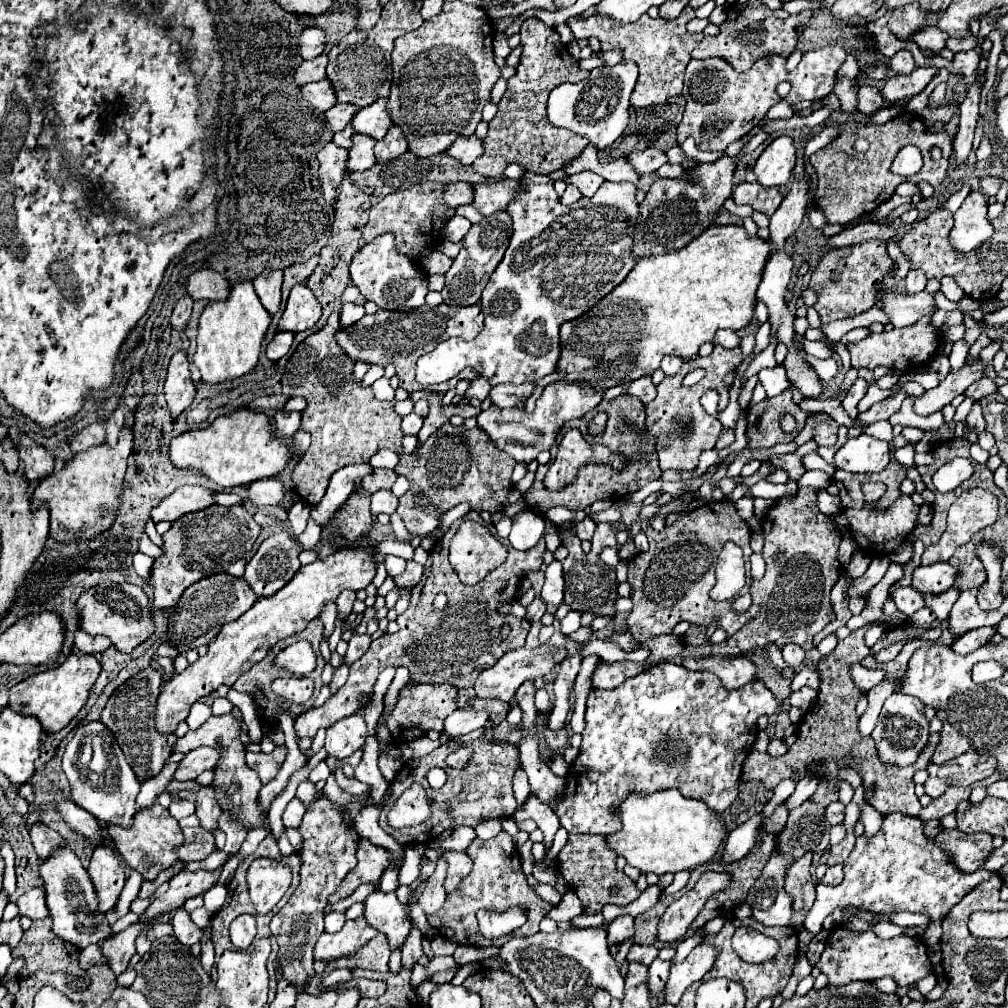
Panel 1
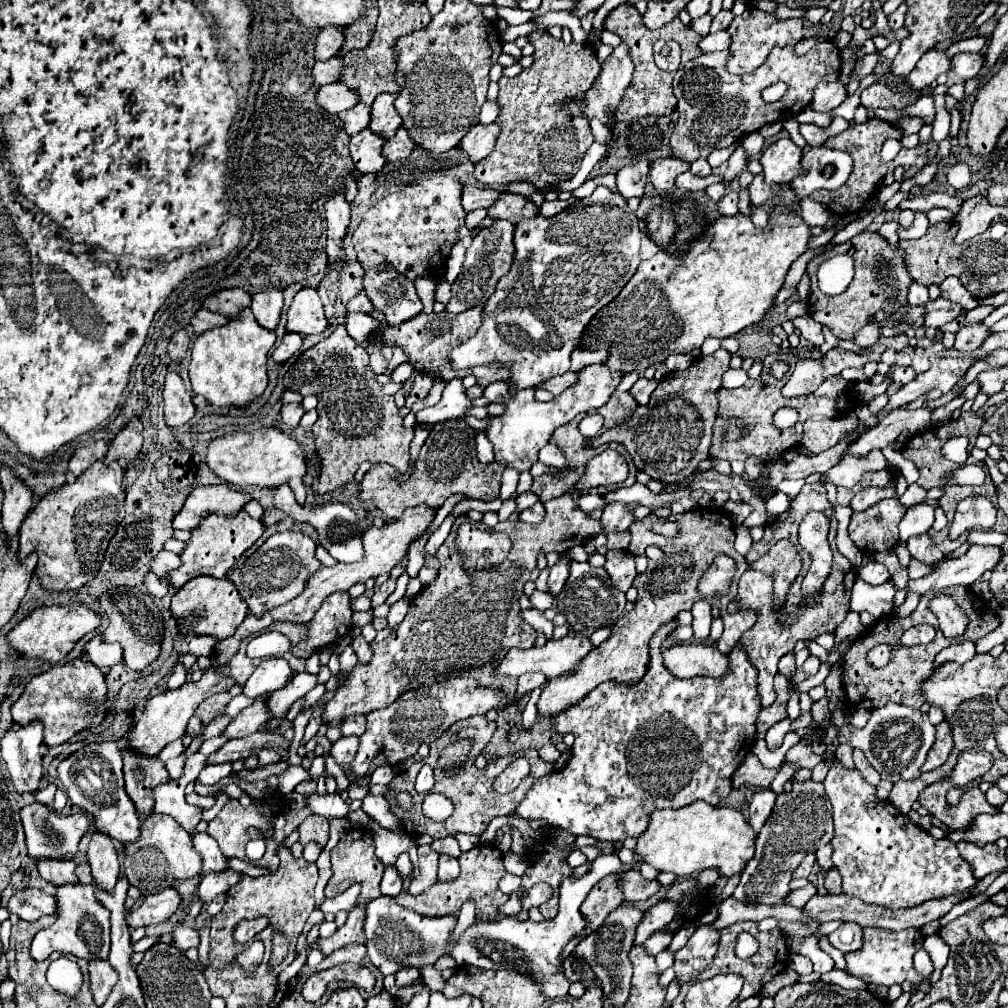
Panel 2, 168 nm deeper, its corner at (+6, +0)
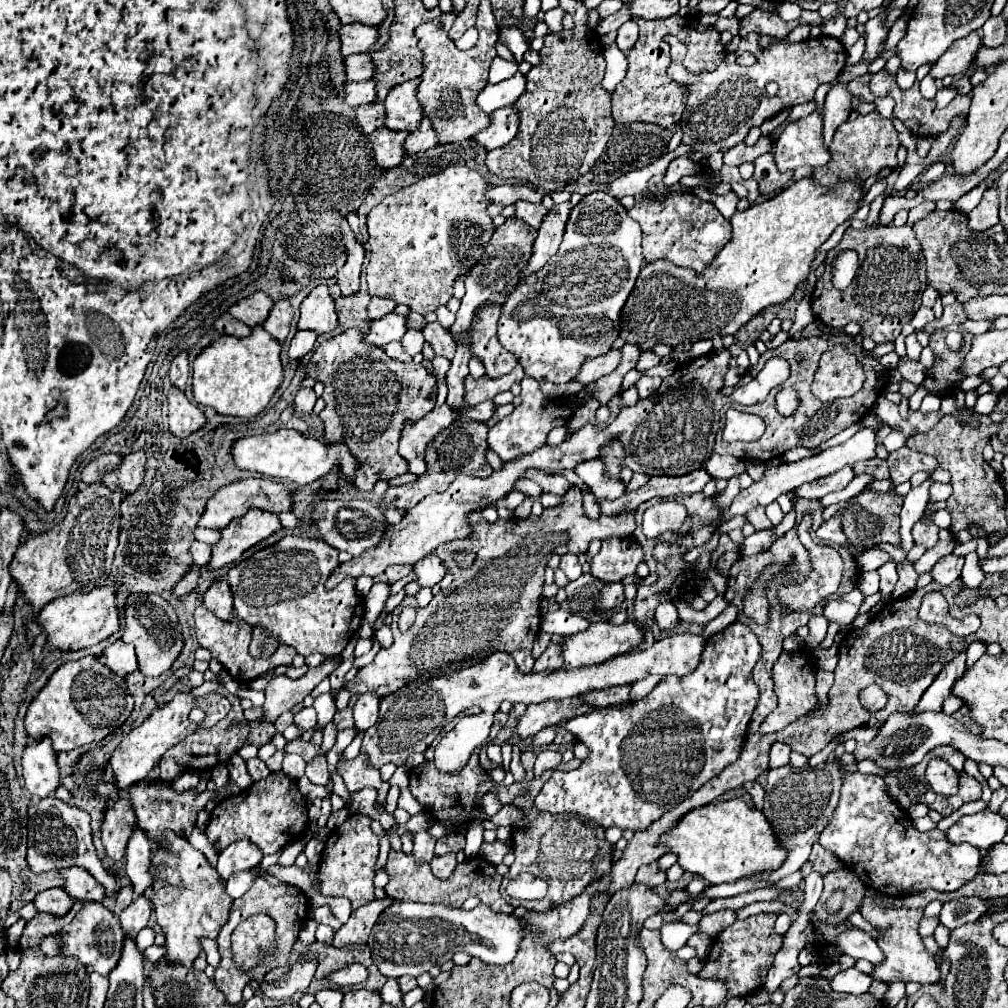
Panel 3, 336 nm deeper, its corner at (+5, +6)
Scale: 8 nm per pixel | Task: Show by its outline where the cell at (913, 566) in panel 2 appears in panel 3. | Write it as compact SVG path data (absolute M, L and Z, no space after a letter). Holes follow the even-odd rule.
M954 553L944 555L944 557L942 557L940 561L936 561L934 567L930 569L932 579L936 583L940 583L940 585L950 585L952 581L956 581L956 579L960 577L960 571L962 571L962 567L958 565L958 561L962 563L964 557L958 557L958 555L954 555Z

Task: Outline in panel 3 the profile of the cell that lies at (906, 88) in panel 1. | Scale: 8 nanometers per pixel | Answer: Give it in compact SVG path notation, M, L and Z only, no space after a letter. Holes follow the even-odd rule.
M978 31L954 41L954 45L950 45L950 49L946 49L946 53L938 61L932 63L930 77L942 79L946 75L954 77L958 73L966 73L966 69L972 65L974 53L978 51L980 45L982 45L982 37Z

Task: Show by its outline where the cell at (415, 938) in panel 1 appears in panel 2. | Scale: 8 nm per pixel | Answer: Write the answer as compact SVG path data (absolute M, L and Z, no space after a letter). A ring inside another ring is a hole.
M401 969L401 971L395 975L395 979L397 979L397 987L413 985L417 977L419 977L419 971L417 971L417 969Z

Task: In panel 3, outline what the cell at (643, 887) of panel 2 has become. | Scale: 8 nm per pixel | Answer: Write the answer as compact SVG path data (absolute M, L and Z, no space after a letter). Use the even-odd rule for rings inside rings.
M650 863L650 865L642 865L638 875L636 875L636 885L646 885L650 889L662 885L666 881L666 873L658 869L658 863Z

